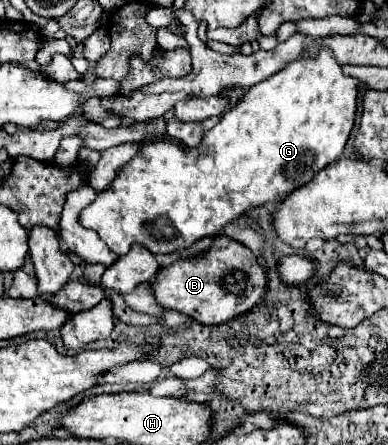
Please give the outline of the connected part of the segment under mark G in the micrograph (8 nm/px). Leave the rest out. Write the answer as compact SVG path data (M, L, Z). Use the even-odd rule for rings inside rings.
M321 45L317 57L305 53L303 59L285 65L273 77L247 89L241 103L231 107L221 121L205 133L199 147L185 153L179 143L169 139L145 143L141 151L117 171L111 185L81 211L79 223L85 229L97 231L115 255L127 255L133 243L147 247L155 255L175 253L189 249L203 237L215 237L223 225L251 211L251 207L283 199L309 183L317 171L337 161L355 123L359 85L359 79L347 77L341 71L333 51Z

